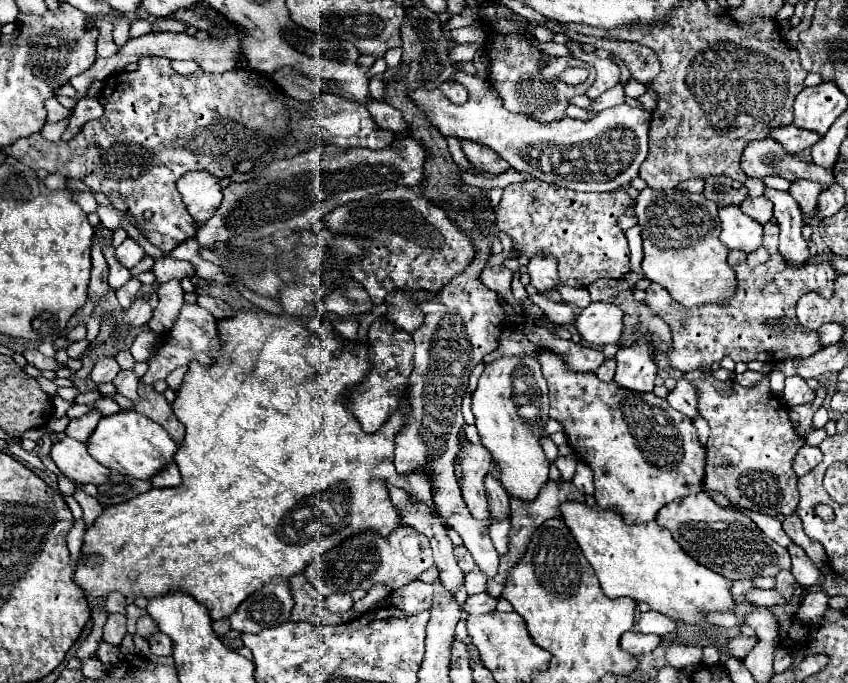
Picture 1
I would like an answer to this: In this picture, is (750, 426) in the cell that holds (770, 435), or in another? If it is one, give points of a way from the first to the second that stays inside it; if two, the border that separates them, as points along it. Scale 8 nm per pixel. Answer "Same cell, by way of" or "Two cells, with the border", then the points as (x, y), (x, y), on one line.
Same cell, by way of (760, 431)

